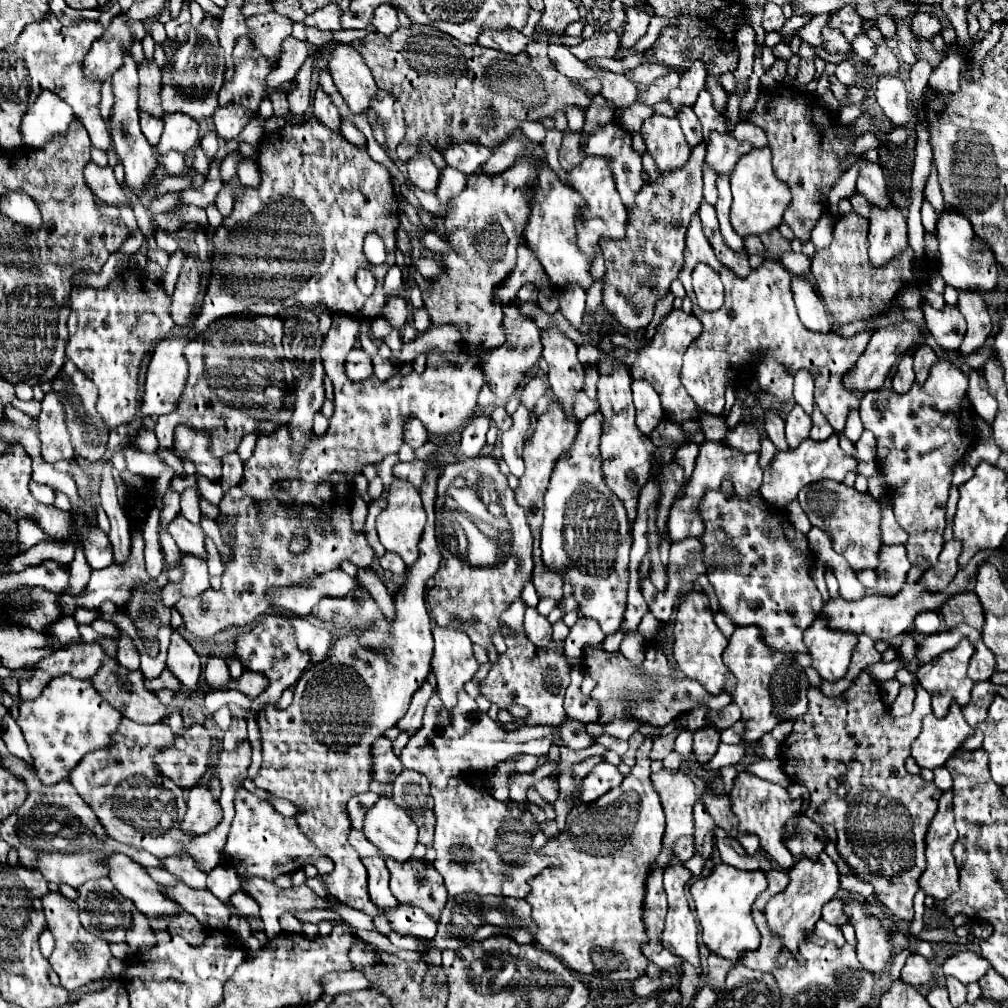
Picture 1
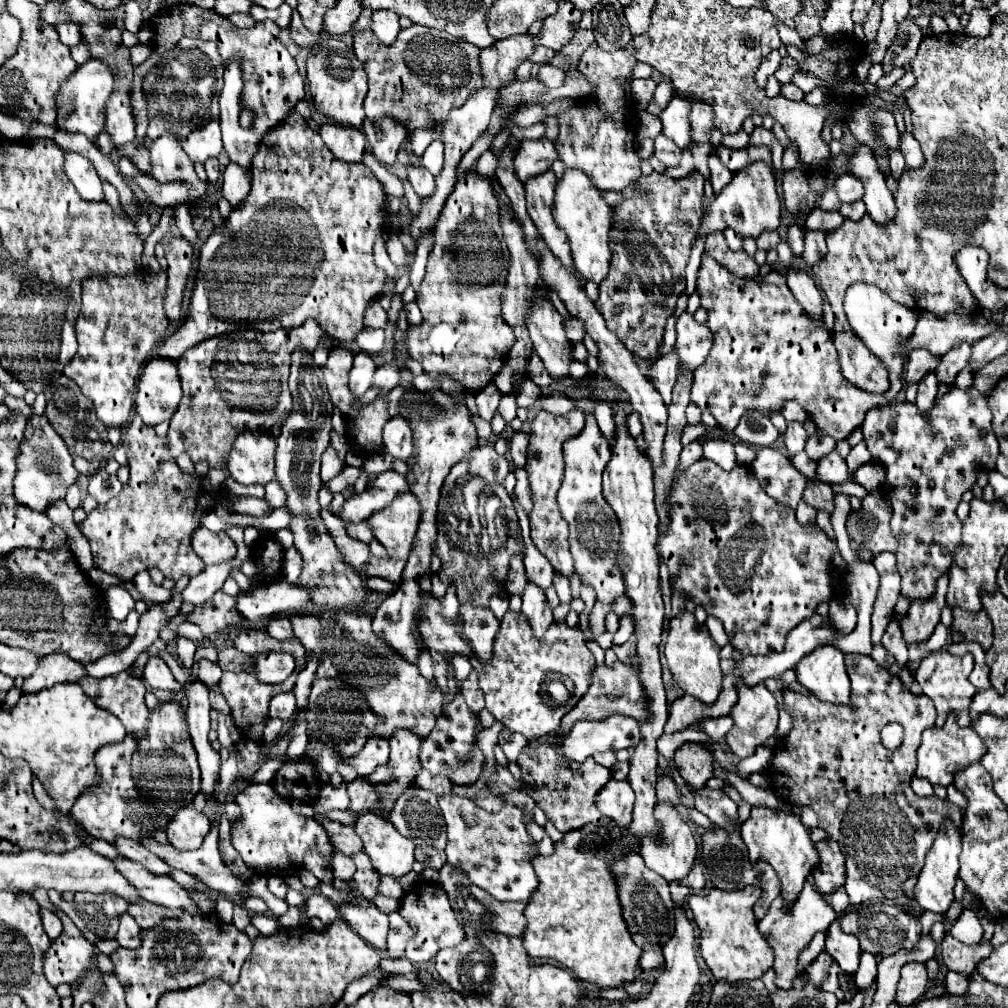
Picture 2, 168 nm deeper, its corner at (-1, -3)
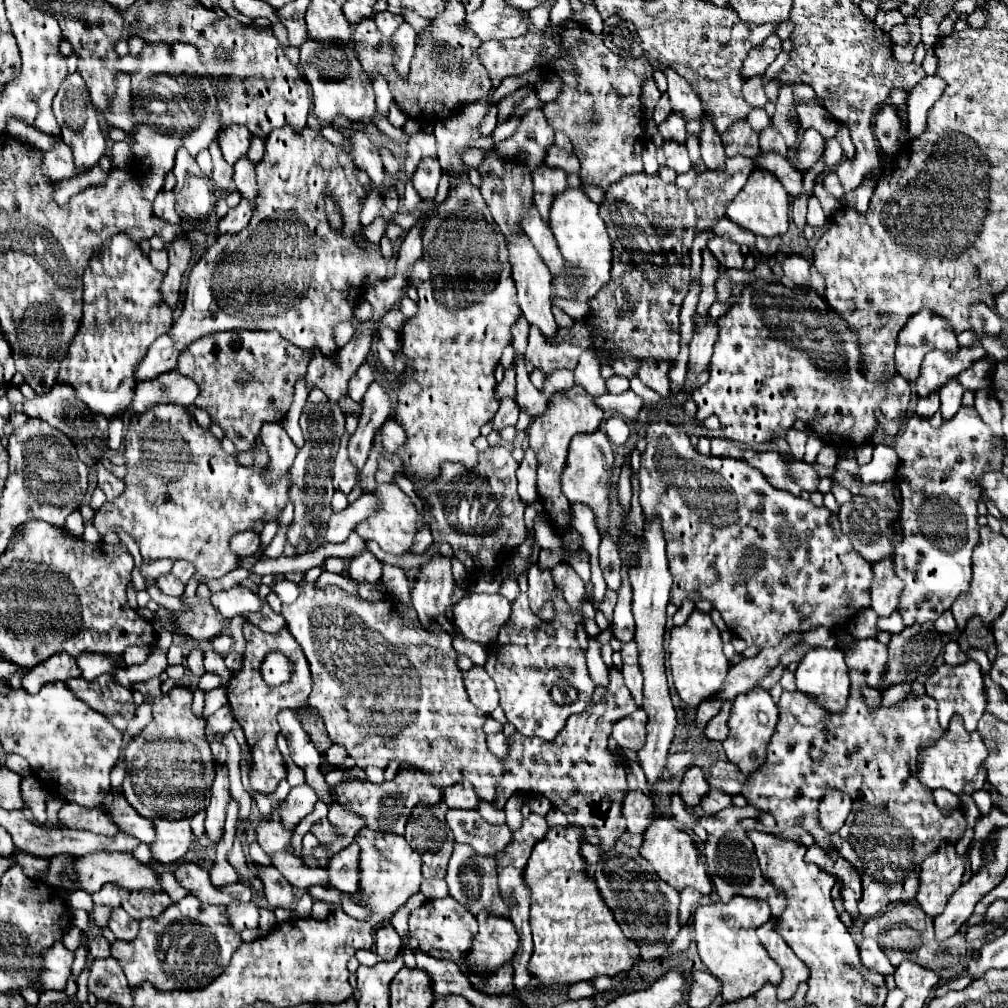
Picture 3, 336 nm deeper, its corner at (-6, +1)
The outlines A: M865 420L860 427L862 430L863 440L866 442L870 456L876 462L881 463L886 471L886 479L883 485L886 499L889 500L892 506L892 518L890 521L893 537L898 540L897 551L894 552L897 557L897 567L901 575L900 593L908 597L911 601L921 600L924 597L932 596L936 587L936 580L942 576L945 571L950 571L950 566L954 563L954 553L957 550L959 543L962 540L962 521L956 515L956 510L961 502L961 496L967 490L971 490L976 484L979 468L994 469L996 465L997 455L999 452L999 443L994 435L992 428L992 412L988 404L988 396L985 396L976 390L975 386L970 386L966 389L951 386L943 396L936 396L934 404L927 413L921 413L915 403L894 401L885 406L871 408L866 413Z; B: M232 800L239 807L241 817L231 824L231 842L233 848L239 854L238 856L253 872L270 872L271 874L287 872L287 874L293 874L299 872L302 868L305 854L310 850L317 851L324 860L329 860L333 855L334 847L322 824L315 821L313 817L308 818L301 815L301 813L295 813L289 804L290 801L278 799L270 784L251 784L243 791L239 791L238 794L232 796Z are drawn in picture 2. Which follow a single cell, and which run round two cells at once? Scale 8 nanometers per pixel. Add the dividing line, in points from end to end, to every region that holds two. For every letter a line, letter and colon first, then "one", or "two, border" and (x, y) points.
A: one
B: one

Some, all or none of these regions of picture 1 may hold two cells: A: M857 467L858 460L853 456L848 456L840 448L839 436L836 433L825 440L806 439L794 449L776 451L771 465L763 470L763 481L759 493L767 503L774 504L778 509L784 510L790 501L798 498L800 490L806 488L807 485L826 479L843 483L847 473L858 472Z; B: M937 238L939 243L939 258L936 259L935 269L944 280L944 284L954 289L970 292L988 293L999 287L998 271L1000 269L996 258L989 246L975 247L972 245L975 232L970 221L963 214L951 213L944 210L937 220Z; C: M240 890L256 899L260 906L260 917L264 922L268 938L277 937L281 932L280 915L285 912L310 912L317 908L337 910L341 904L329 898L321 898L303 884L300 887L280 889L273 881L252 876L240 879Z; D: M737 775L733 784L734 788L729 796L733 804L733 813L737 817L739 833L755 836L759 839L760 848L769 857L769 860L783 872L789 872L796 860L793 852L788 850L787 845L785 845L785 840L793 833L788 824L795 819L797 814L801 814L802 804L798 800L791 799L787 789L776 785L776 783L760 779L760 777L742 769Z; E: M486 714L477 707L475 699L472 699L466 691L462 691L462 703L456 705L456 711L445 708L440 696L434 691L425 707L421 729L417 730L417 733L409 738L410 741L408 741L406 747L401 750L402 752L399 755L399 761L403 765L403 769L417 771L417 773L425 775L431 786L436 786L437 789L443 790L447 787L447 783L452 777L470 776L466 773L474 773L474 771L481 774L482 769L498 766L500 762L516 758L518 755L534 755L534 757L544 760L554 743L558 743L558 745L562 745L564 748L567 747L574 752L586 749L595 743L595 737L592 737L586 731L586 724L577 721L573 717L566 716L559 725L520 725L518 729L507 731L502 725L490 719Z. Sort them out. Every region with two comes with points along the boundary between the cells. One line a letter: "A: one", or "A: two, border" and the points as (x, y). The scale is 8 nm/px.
A: one
B: one
C: one
D: one
E: one

